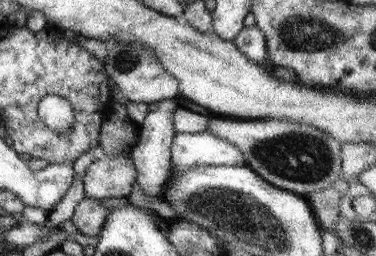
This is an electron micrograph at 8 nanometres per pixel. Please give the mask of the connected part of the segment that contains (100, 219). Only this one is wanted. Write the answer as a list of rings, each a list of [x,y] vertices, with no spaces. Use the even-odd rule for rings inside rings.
[[[86,197],[75,208],[70,220],[79,233],[85,236],[97,236],[102,229],[108,209],[99,203],[99,199]]]

